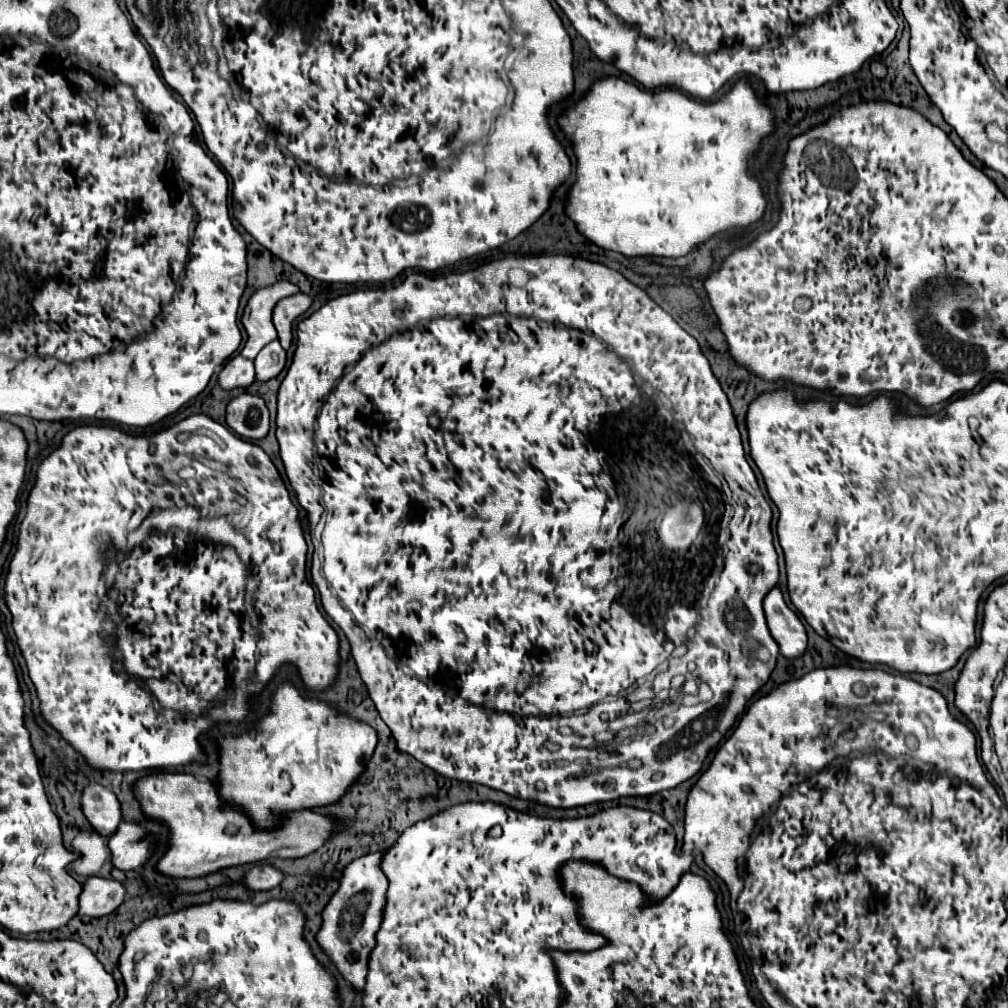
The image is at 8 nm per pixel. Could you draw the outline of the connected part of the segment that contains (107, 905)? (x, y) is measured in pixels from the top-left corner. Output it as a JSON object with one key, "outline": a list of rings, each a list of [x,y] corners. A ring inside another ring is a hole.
{"outline":[[[87,878],[79,894],[79,914],[101,918],[111,914],[125,896],[125,888],[117,880]]]}

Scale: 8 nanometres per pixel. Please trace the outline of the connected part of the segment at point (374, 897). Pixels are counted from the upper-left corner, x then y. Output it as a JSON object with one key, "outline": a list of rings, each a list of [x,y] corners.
{"outline":[[[373,852],[345,866],[335,896],[331,896],[331,900],[323,908],[323,924],[315,936],[321,950],[329,956],[337,972],[351,984],[355,992],[361,992],[365,986],[367,960],[371,950],[375,948],[375,932],[379,930],[379,924],[383,920],[387,878],[379,870],[381,856],[383,852]]]}

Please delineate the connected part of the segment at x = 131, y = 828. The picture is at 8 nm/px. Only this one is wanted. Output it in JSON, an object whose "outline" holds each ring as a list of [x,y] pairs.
{"outline":[[[121,822],[107,842],[111,862],[119,870],[135,870],[143,866],[151,854],[151,840],[145,840],[145,830],[135,822]]]}

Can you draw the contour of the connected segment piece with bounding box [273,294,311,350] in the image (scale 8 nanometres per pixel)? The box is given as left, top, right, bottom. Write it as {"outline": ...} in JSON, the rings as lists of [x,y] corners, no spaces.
{"outline":[[[293,294],[289,298],[279,300],[279,304],[275,304],[273,308],[273,324],[277,328],[277,336],[281,346],[287,350],[291,346],[293,334],[293,322],[295,318],[299,318],[307,308],[311,306],[311,298],[307,294]]]}

